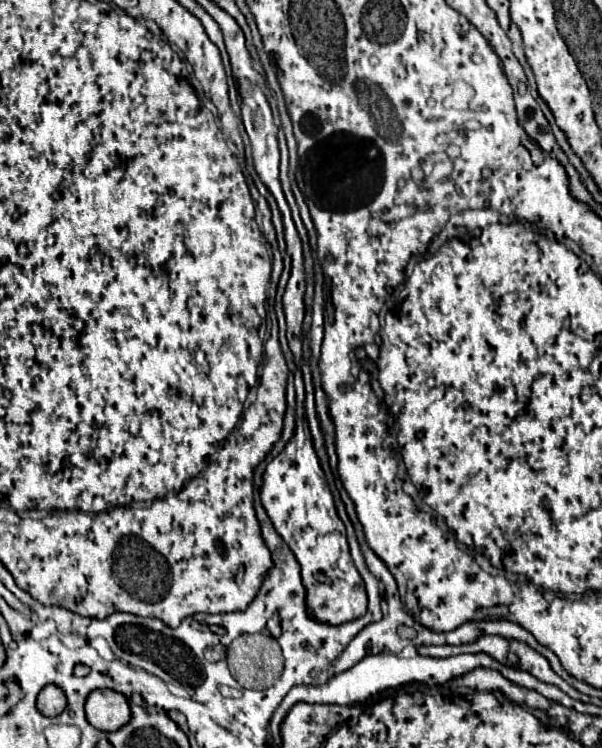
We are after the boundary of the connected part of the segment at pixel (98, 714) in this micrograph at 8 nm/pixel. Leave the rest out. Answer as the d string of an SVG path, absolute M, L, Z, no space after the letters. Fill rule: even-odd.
M93 690L85 704L87 720L103 732L115 732L131 720L129 700L115 690Z

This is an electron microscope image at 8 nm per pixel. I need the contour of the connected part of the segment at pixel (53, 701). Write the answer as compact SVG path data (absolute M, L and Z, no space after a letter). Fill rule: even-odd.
M49 684L39 692L37 708L45 716L59 716L67 708L67 696L63 694L63 690L59 686Z

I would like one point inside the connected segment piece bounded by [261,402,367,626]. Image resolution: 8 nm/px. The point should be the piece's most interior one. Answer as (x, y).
(295, 494)

